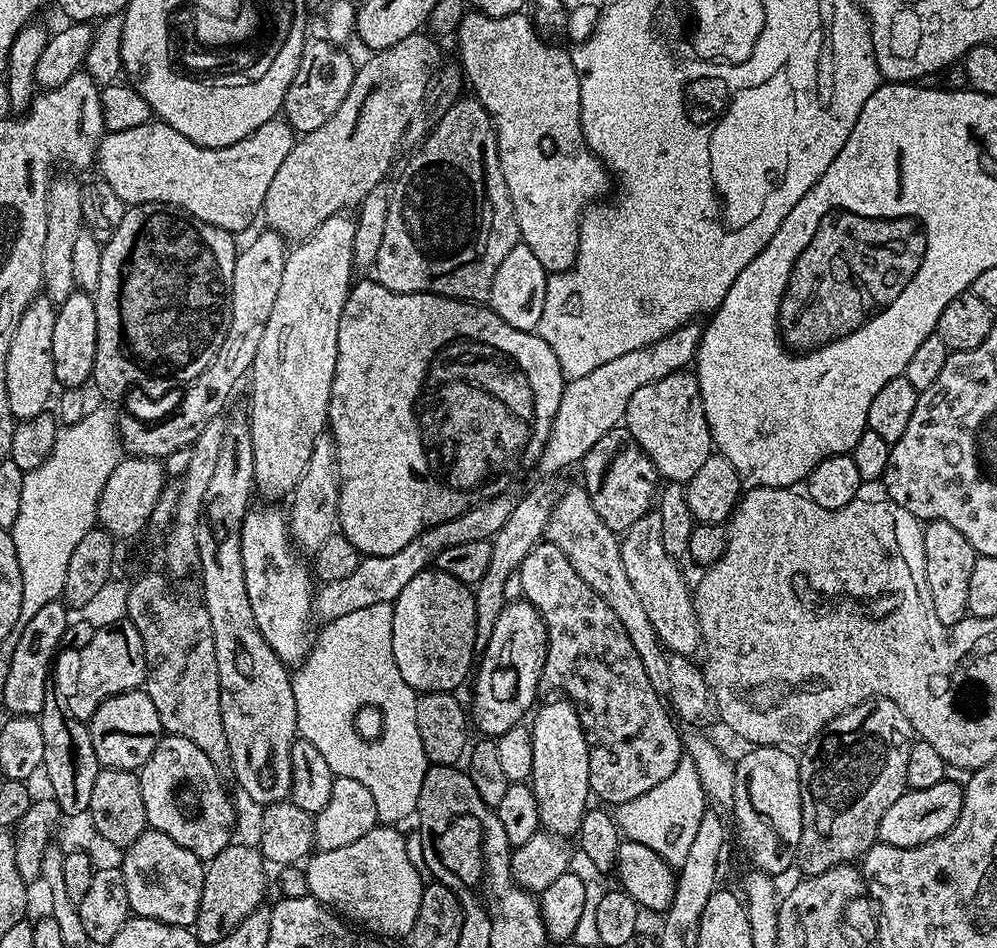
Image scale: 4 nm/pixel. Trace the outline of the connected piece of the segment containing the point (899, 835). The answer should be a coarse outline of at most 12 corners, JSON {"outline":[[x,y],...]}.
{"outline":[[952,778],[906,790],[878,826],[879,843],[913,848],[958,822]]}

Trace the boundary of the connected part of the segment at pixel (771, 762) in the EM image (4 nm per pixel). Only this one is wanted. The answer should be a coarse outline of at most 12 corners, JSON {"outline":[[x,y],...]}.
{"outline":[[752,746],[730,815],[753,869],[793,867],[800,761]]}

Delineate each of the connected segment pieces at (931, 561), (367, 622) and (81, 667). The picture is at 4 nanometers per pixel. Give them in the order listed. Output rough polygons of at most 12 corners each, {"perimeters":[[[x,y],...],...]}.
{"perimeters":[[[950,522],[923,529],[926,586],[938,622],[968,616],[978,554]],[[392,604],[315,633],[296,730],[411,817],[430,766]],[[127,618],[79,649],[68,715],[81,722],[146,674]]]}

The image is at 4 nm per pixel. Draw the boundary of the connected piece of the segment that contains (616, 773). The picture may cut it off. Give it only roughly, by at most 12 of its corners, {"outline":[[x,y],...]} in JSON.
{"outline":[[547,542],[522,558],[591,795],[642,798],[682,732],[626,626]]}

